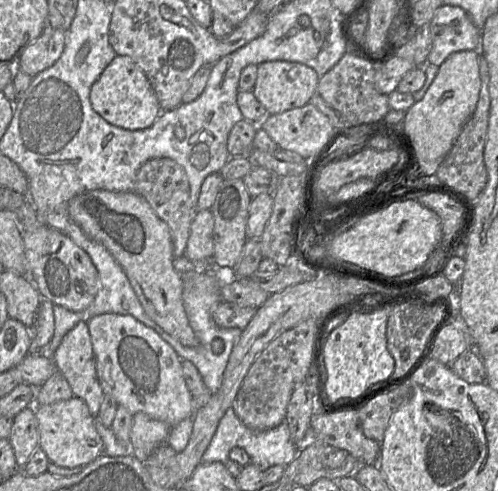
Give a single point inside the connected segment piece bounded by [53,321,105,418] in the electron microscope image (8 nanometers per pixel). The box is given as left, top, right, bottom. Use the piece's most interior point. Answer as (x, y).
(74, 358)

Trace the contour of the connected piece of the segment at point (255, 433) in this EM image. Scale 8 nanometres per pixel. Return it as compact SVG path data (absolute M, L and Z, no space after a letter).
M231 407L220 420L215 434L202 456L202 463L222 462L225 464L230 460L229 453L234 447L243 448L250 456L251 463L263 471L274 465L287 466L299 453L299 449L292 442L289 427L285 420L272 429L253 430L242 423Z

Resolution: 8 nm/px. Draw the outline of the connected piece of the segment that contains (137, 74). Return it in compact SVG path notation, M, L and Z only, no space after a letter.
M116 55L93 83L89 100L105 121L128 130L150 127L162 113L156 95L144 72L127 56Z

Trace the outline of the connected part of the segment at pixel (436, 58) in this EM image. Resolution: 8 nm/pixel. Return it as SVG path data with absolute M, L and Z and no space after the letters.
M442 4L429 23L432 48L427 64L439 67L454 52L479 49L481 31L462 8Z

